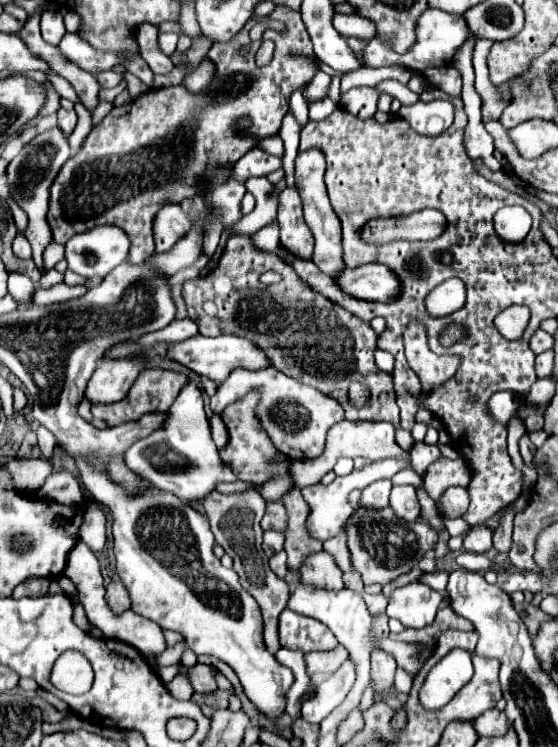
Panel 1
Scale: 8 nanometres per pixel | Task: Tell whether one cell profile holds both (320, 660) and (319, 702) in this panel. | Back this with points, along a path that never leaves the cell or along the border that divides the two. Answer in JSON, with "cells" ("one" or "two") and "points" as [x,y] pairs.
{"cells":"two","points":[[324,676],[334,674],[349,658]]}

